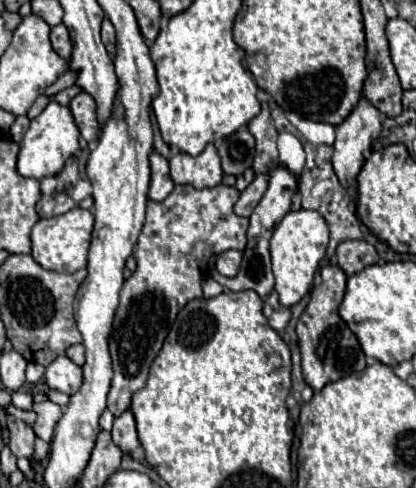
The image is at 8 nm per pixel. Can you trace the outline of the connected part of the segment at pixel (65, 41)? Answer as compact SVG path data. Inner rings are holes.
M64 24L50 28L50 42L52 42L52 48L56 50L56 54L60 58L70 56L70 38L68 38L68 30Z

